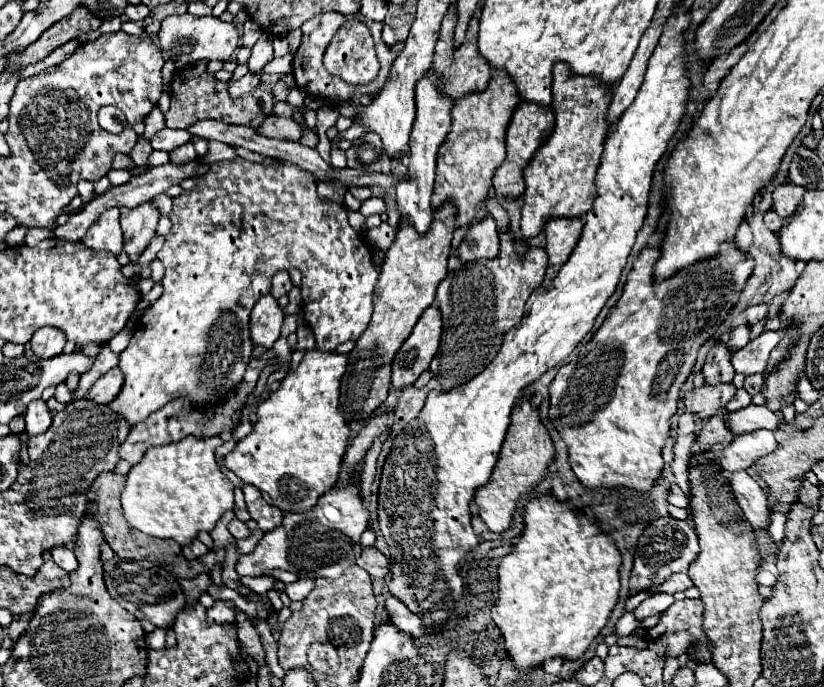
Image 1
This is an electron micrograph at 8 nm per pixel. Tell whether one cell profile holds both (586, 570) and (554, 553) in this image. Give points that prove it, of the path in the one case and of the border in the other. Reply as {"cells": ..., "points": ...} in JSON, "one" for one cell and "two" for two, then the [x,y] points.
{"cells":"one","points":[[567,573]]}

